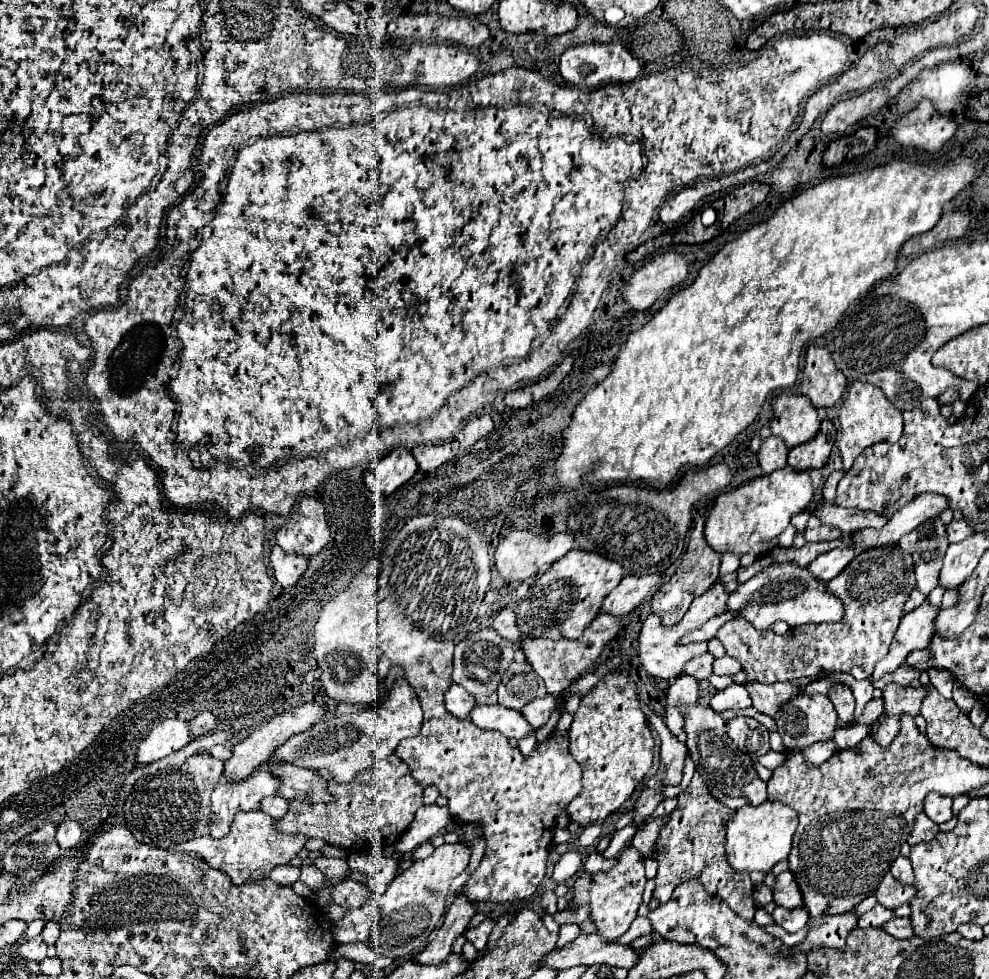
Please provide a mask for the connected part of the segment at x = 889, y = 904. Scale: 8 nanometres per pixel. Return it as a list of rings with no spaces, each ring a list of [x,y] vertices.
[[[885,875],[879,889],[877,889],[877,899],[883,907],[887,909],[897,909],[903,903],[911,903],[915,899],[915,889],[909,887],[905,889],[905,885],[897,883],[893,879],[893,875]]]

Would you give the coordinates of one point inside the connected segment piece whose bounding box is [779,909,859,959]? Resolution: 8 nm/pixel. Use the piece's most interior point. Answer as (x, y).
(828, 931)

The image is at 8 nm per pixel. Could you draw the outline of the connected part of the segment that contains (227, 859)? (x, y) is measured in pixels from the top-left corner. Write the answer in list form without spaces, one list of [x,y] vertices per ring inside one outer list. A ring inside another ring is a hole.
[[[249,811],[249,813],[237,813],[229,835],[225,835],[221,839],[203,835],[199,839],[191,839],[191,841],[179,845],[179,849],[201,857],[213,869],[227,873],[235,885],[243,885],[249,881],[267,879],[269,873],[275,869],[275,865],[289,865],[289,861],[305,847],[305,843],[307,843],[305,835],[285,835],[285,833],[277,831],[275,819],[269,817],[267,813]]]

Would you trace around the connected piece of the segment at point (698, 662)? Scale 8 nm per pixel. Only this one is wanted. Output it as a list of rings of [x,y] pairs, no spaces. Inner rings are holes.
[[[705,653],[705,655],[695,657],[693,661],[689,661],[689,665],[685,665],[683,673],[689,673],[689,675],[697,677],[699,681],[701,681],[701,679],[707,679],[707,675],[711,675],[709,667],[713,665],[713,661],[715,661],[715,657],[709,655],[709,653]]]

